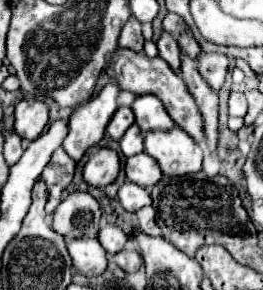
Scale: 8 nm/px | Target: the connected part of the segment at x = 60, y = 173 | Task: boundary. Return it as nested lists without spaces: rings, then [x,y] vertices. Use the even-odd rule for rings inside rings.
[[[58,148],[54,152],[52,160],[48,162],[48,166],[44,168],[42,180],[46,182],[46,190],[48,190],[48,200],[45,205],[45,211],[48,215],[51,215],[54,208],[60,204],[60,194],[72,182],[74,168],[76,168],[76,162],[70,160],[70,156],[66,154],[64,148]]]

